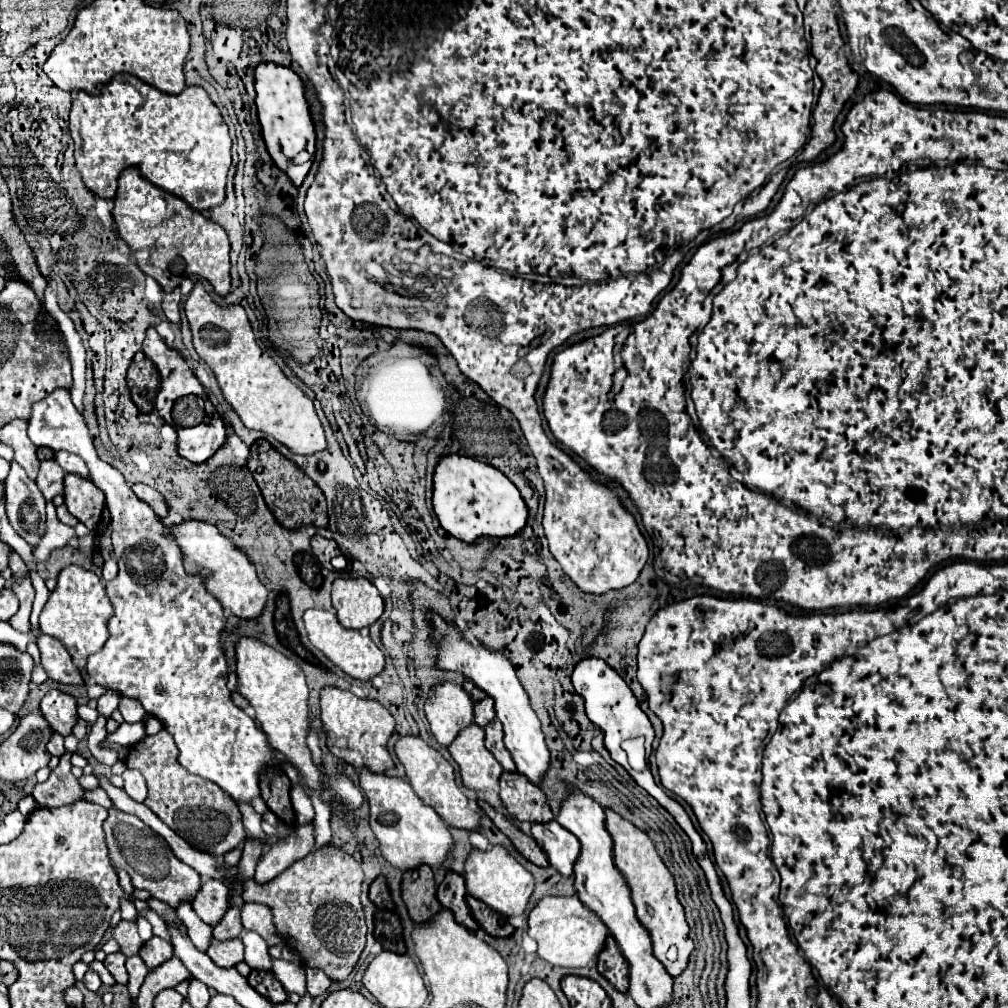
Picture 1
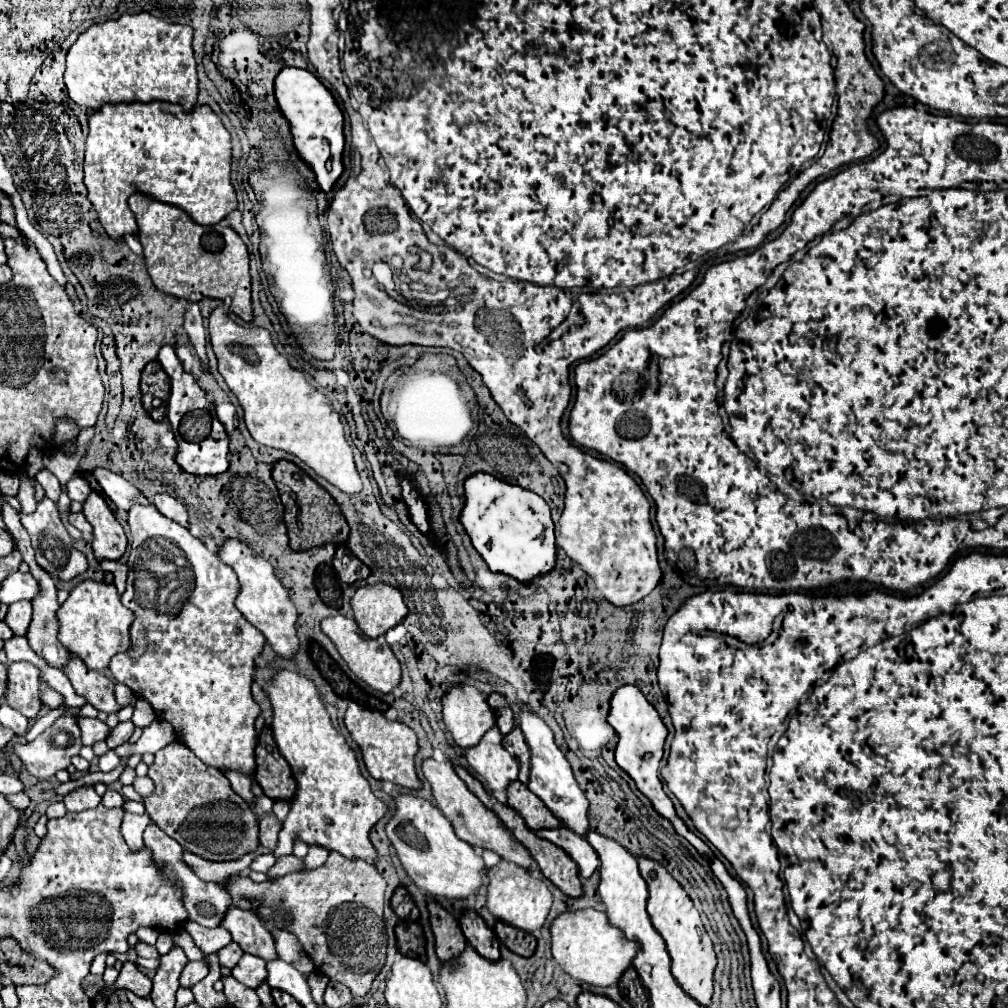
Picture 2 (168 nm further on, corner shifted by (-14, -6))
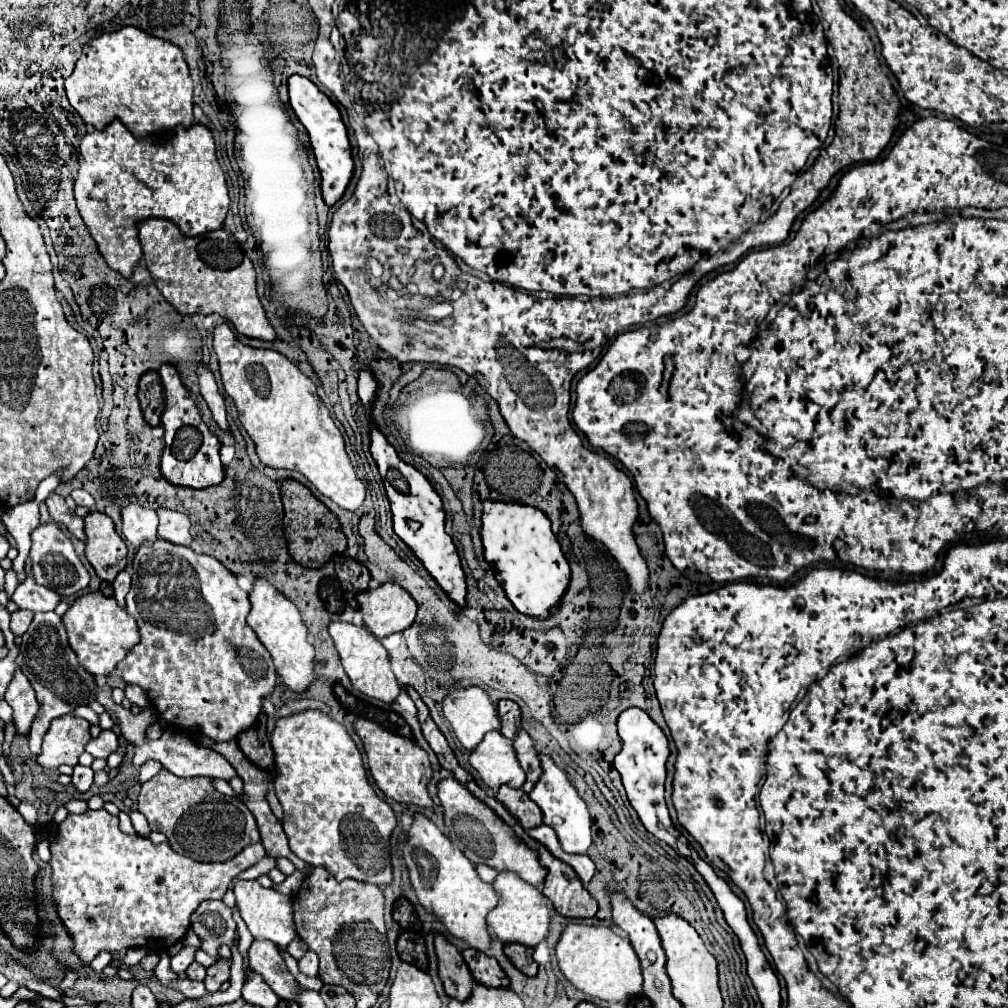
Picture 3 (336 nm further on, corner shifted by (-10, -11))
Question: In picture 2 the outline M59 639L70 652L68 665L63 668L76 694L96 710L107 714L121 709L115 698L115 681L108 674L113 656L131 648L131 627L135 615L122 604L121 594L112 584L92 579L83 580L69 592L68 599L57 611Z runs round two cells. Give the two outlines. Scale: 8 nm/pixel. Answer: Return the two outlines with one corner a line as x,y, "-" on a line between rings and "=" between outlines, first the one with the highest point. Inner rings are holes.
83,580
69,592
57,611
59,639
70,655
80,658
90,670
108,672
113,656
131,648
131,627
135,615
122,604
121,594
112,584
=
70,655
68,665
63,668
63,671
70,679
76,694
82,696
96,710
112,714
121,709
120,704
118,704
115,698
115,681
108,672
90,670
76,655

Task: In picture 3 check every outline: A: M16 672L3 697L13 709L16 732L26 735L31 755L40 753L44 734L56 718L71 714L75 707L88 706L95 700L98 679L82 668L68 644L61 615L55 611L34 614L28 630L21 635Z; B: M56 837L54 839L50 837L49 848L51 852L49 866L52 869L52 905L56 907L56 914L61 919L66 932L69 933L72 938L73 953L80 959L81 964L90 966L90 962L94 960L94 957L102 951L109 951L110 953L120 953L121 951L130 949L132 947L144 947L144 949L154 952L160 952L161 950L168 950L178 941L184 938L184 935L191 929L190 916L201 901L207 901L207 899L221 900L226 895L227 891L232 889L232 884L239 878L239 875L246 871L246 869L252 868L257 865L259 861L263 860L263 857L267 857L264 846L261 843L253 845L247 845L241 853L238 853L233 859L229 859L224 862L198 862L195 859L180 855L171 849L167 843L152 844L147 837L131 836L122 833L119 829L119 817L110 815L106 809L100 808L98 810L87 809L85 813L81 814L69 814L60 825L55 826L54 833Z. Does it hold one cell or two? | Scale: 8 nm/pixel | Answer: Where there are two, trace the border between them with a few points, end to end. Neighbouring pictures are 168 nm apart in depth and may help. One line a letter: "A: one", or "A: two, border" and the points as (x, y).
A: two, border (17, 668), (23, 672), (29, 681), (38, 705), (37, 713), (31, 723), (27, 736)
B: one

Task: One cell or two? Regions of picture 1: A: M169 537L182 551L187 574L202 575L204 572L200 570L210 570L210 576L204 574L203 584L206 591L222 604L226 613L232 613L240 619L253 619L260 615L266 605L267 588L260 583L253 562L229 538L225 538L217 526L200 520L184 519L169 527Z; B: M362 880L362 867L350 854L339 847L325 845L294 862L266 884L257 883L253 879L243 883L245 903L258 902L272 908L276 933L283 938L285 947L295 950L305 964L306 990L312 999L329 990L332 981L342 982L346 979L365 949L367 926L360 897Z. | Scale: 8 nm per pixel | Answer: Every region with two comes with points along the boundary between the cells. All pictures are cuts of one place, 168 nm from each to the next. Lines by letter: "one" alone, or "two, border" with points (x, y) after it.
A: one
B: two, border (305, 967), (319, 968), (332, 980)

